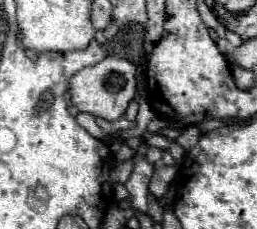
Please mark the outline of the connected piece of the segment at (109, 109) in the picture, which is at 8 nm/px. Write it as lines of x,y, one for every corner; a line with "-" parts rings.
106,56
102,62
86,66
70,78
70,102
80,112
88,112
92,116
100,116
106,120
118,120
124,114
128,102
134,98
134,94
136,94
136,66
128,60

